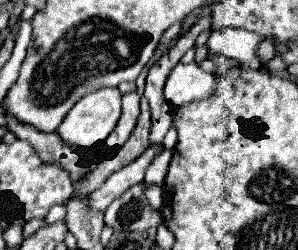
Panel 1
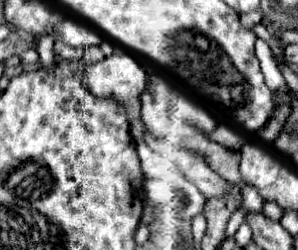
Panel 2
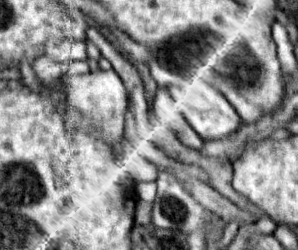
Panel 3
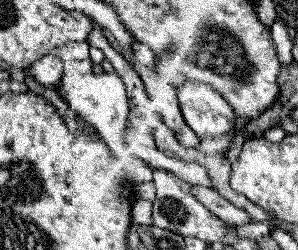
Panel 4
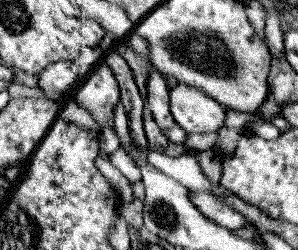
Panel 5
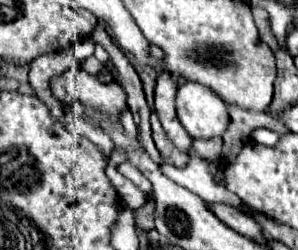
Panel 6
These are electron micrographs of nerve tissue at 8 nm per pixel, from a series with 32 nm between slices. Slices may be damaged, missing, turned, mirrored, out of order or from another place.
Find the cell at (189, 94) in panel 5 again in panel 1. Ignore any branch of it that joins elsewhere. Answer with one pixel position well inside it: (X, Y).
(89, 122)

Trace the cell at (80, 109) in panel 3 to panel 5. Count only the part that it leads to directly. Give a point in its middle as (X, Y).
(95, 87)

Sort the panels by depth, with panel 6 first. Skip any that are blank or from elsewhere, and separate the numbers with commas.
6, 5, 4, 3, 2, 1

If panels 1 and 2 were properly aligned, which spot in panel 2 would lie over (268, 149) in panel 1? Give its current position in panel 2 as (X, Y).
(37, 145)

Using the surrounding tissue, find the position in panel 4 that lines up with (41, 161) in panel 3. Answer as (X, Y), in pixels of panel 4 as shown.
(43, 161)

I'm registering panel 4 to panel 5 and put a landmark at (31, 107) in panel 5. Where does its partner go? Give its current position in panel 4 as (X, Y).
(20, 106)

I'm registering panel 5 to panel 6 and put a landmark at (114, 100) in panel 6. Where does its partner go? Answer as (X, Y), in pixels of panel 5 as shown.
(102, 86)

